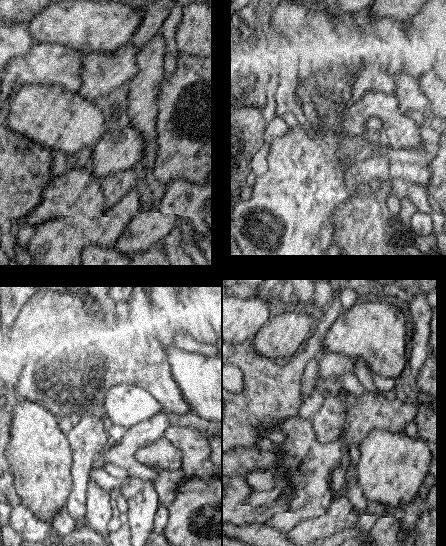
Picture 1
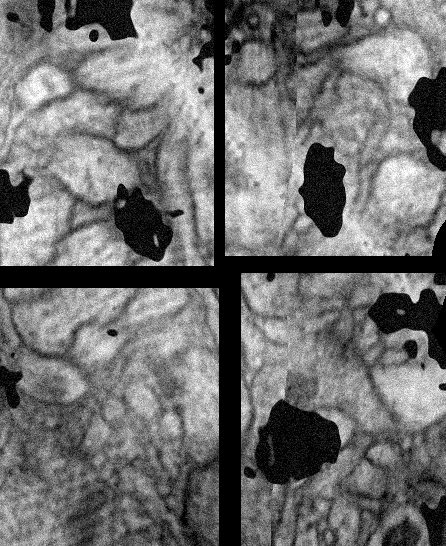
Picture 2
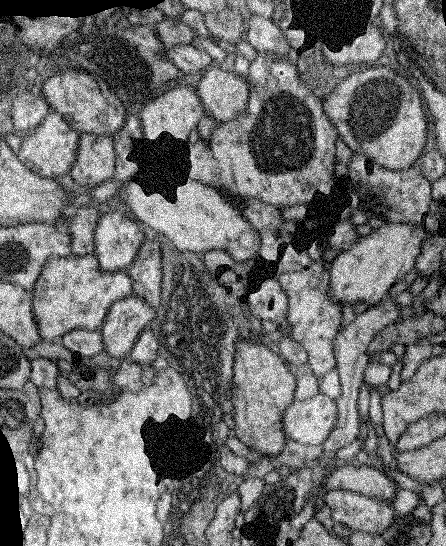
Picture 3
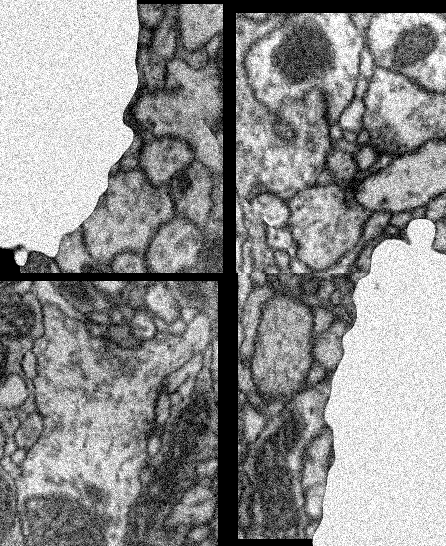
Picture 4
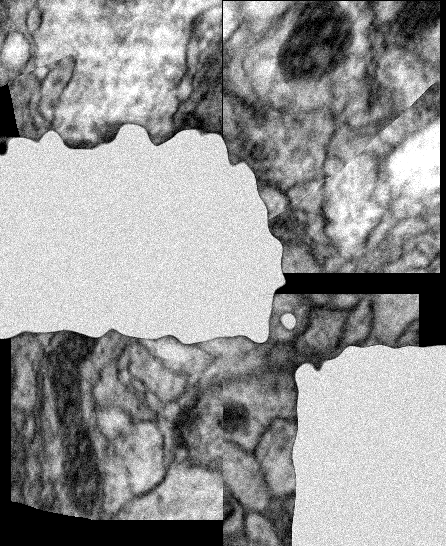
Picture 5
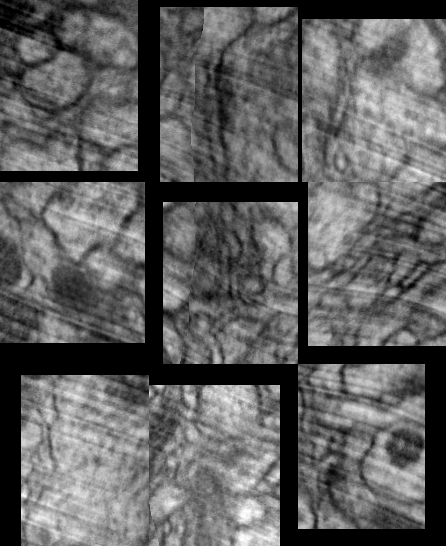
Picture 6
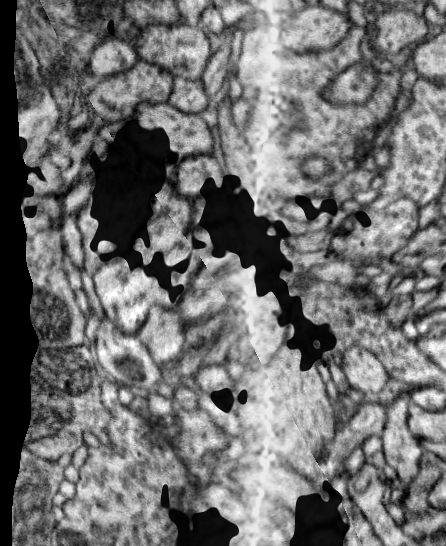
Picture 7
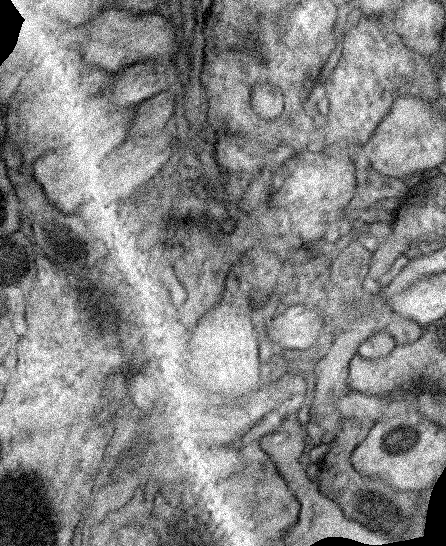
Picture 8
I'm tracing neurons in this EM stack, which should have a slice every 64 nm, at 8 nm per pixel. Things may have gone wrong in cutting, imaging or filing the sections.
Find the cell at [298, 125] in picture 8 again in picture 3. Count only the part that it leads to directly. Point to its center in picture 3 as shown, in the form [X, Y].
[343, 235]

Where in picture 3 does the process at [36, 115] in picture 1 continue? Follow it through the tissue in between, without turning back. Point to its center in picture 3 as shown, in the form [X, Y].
[194, 217]

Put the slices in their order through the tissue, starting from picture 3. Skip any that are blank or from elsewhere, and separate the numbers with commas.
3, 5, 4, 6, 8, 7, 2, 1

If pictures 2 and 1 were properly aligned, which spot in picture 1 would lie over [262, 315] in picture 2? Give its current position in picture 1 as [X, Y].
[240, 525]

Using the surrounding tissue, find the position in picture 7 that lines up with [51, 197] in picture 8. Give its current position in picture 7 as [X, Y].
[110, 312]

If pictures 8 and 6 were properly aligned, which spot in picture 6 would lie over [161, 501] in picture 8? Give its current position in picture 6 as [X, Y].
[170, 528]

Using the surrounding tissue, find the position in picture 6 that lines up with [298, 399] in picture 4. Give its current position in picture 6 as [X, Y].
[240, 427]

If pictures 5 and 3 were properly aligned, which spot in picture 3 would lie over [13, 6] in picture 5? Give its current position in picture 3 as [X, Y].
[11, 435]

